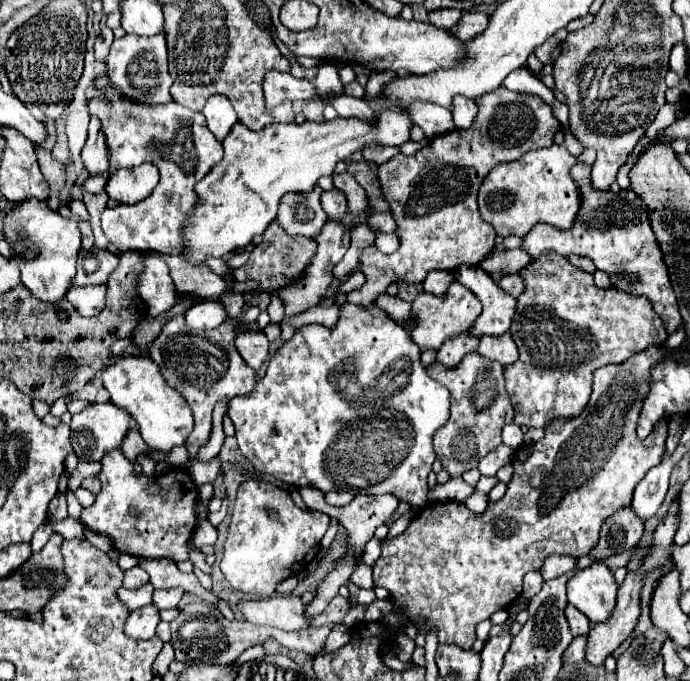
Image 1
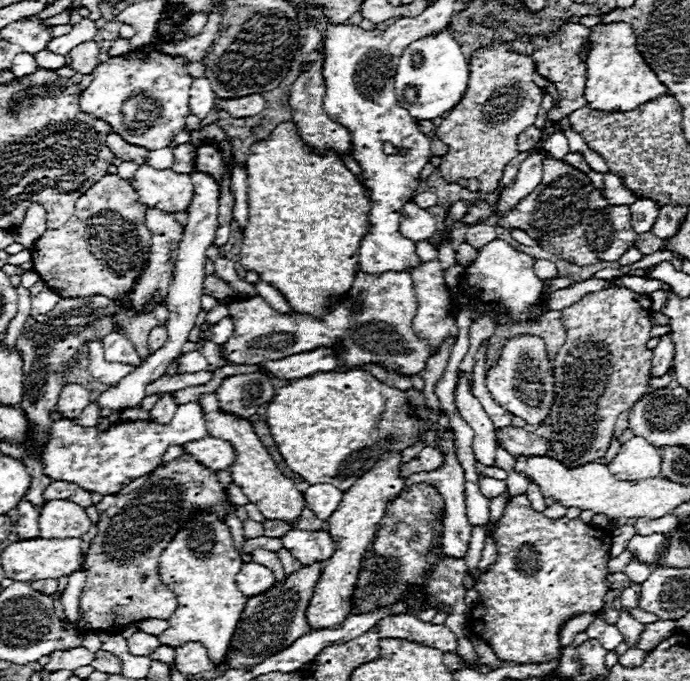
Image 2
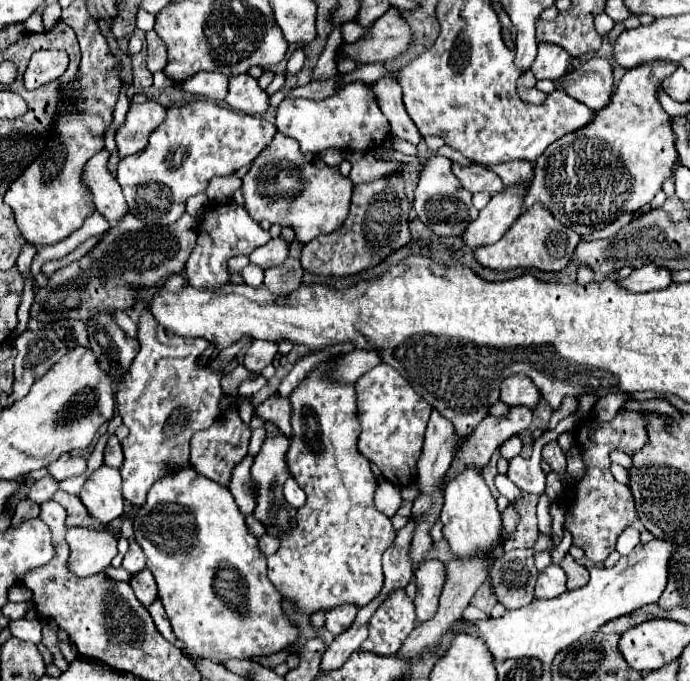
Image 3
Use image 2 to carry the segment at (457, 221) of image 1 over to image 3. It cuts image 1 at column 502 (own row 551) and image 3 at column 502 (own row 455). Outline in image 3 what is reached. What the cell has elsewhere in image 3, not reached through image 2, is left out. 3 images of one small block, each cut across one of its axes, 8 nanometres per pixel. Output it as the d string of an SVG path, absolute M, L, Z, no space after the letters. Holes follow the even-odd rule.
M452 164L452 170L458 176L458 180L462 182L462 186L472 194L476 194L476 192L496 194L496 192L504 190L502 180L494 172L490 172L486 166L472 164L468 168L462 168L458 164Z

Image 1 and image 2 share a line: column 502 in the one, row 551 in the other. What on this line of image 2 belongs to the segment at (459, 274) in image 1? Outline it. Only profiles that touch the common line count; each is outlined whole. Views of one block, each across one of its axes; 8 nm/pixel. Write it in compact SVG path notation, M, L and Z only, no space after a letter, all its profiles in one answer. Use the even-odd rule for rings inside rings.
M290 530L286 536L282 536L282 546L286 546L304 566L328 560L334 552L334 542L326 530Z

